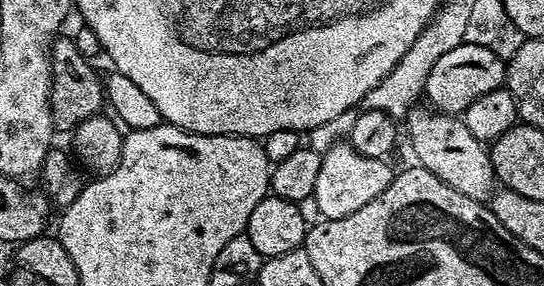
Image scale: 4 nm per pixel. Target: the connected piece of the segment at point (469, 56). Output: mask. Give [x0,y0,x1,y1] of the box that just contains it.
[425,44,506,115]

